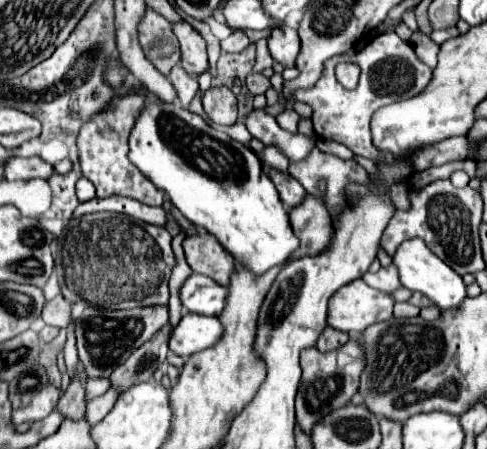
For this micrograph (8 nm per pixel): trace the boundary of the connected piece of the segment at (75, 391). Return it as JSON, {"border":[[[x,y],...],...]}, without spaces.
{"border":[[[79,366],[79,374],[75,380],[71,380],[69,388],[65,390],[65,394],[59,398],[57,402],[57,410],[69,418],[69,420],[81,420],[85,414],[85,384],[87,384],[87,376],[83,372],[83,368]]]}

